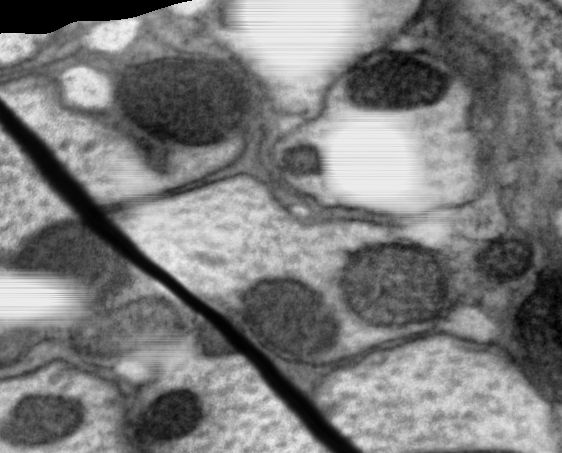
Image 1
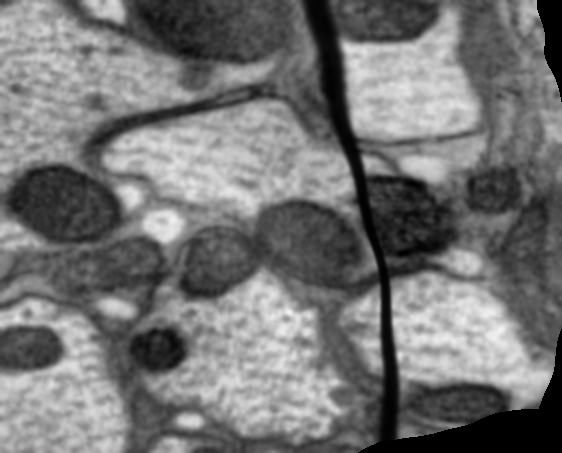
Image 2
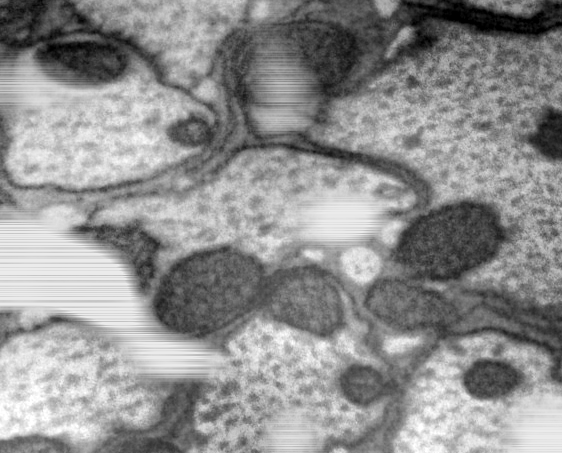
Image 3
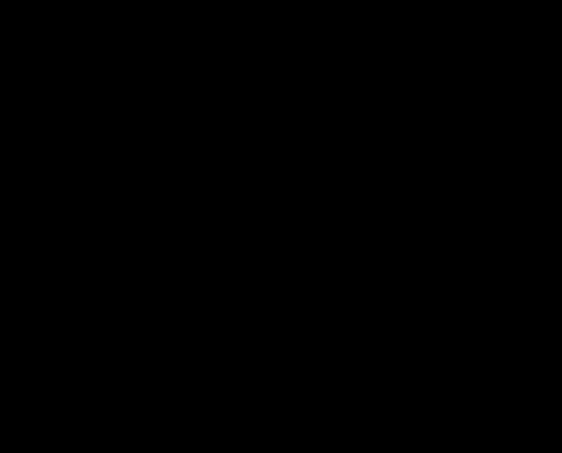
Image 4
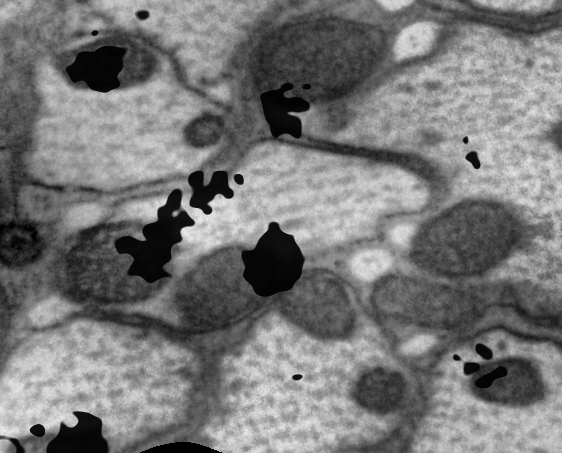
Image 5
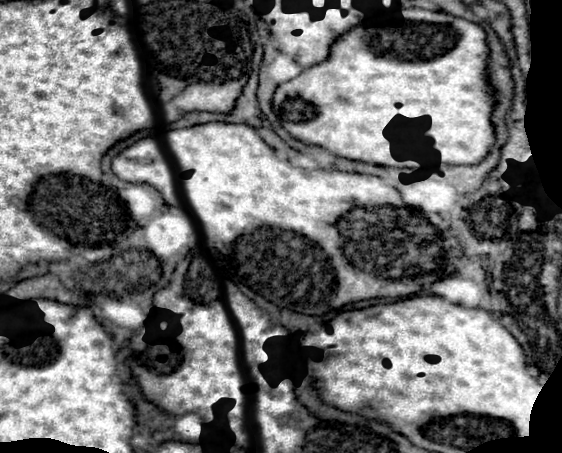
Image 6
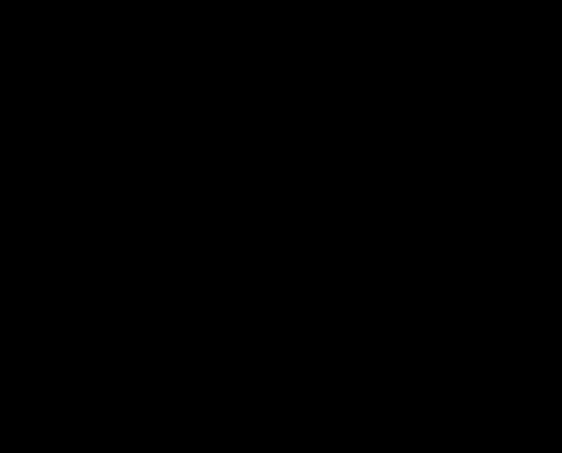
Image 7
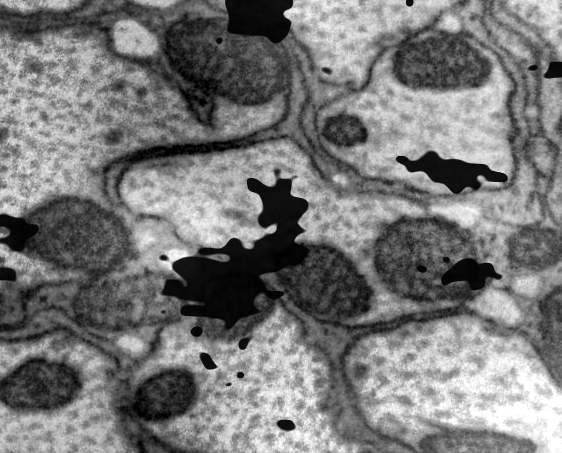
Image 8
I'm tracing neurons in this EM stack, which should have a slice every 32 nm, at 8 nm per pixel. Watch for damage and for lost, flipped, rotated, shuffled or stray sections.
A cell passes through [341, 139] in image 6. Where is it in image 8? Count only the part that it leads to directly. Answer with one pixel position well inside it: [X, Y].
[436, 115]

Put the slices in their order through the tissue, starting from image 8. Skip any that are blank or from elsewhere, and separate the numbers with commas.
8, 1, 5, 2, 6, 3

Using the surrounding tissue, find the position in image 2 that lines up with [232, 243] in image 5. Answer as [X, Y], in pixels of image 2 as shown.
[296, 198]

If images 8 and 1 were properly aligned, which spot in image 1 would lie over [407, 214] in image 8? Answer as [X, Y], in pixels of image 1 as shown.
[368, 240]

